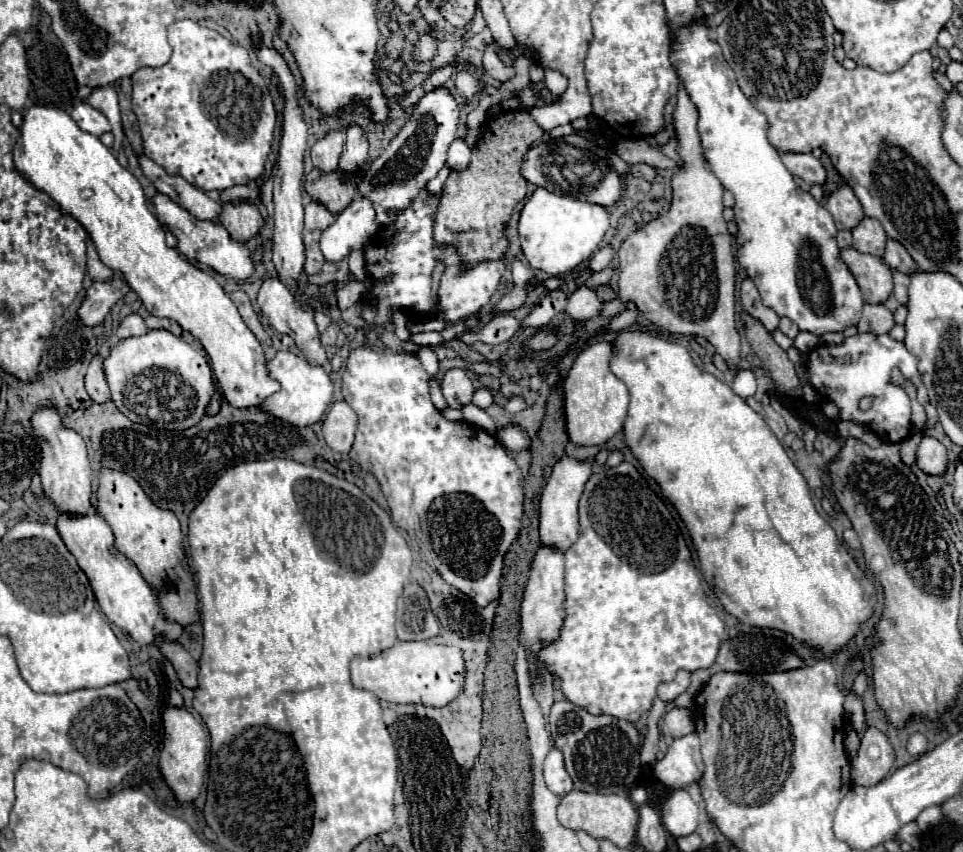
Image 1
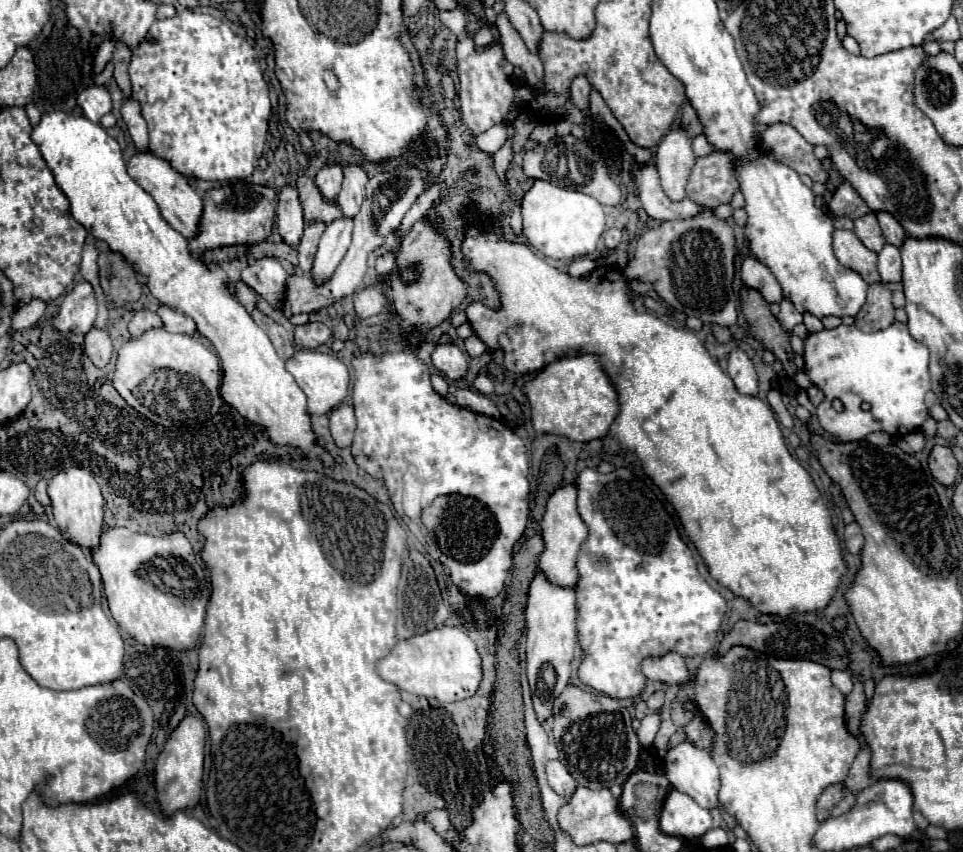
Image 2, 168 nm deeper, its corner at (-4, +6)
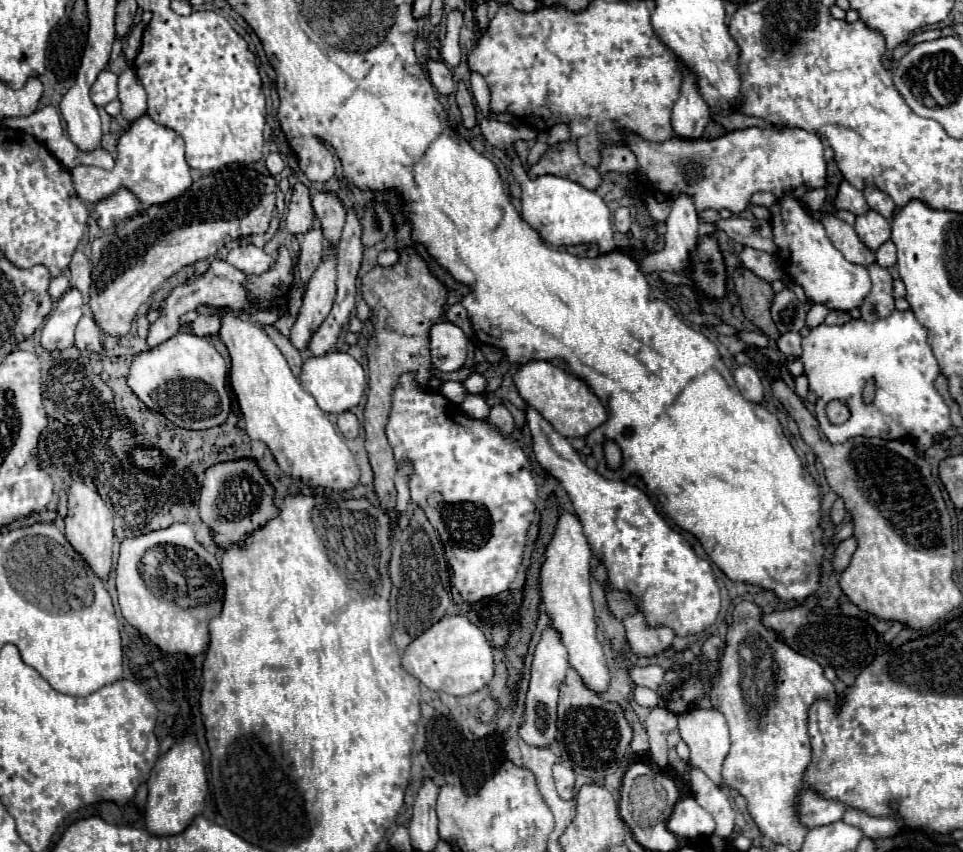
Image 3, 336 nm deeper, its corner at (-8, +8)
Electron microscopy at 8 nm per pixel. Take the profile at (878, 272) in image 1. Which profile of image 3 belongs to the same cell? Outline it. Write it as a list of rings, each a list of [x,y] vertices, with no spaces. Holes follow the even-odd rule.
[[[825,215],[821,223],[825,225],[827,235],[835,245],[835,249],[839,249],[847,261],[863,267],[869,267],[871,263],[875,263],[875,253],[865,247],[865,243],[859,239],[857,231],[849,223],[837,219],[835,215]]]

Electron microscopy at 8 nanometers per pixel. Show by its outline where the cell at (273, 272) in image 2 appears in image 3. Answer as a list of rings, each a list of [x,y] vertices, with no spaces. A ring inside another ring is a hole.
[[[239,245],[239,247],[233,247],[227,255],[227,261],[241,269],[243,273],[249,273],[249,275],[261,275],[261,273],[267,273],[271,269],[271,265],[275,265],[273,257],[267,255],[263,249],[255,247],[255,245]]]

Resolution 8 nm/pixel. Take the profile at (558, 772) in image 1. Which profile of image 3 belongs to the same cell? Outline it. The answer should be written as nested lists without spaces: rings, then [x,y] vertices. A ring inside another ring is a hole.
[[[555,763],[553,765],[553,779],[555,779],[555,787],[557,787],[557,793],[561,795],[561,799],[573,799],[573,789],[575,789],[573,769],[565,767],[563,763]]]

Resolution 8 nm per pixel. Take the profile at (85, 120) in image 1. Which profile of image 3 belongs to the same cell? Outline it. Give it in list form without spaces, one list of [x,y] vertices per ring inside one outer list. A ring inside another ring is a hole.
[[[103,71],[91,87],[91,101],[97,107],[105,107],[113,99],[117,99],[117,75],[111,71]]]

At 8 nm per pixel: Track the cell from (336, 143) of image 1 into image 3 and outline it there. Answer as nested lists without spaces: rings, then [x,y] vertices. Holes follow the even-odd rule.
[[[317,191],[313,195],[313,211],[323,227],[327,243],[337,245],[341,229],[343,229],[343,221],[345,221],[343,201],[337,197],[337,193]]]

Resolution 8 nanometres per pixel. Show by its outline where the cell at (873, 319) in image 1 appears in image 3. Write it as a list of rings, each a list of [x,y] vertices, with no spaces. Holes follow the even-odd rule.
[[[873,263],[869,267],[869,275],[873,281],[871,293],[865,297],[861,305],[861,319],[871,323],[883,317],[889,317],[895,311],[895,299],[893,299],[893,279],[887,269]]]

